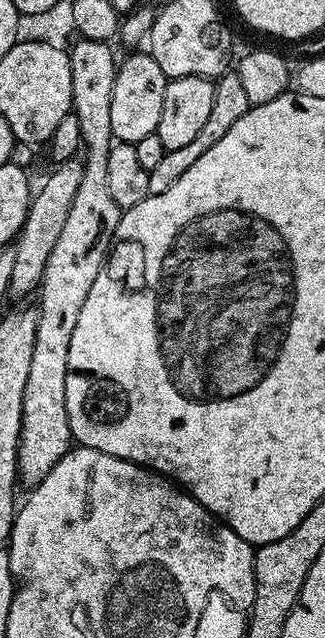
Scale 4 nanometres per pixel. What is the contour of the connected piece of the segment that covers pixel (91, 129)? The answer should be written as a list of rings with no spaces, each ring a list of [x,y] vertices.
[[[83,38],[75,41],[77,44],[70,48],[68,57],[70,58],[70,86],[72,87],[72,112],[78,118],[78,124],[82,126],[82,159],[84,161],[84,173],[82,174],[82,183],[78,186],[78,194],[74,194],[74,206],[70,206],[70,215],[66,217],[66,222],[62,229],[62,235],[59,236],[58,242],[54,245],[54,251],[50,254],[50,262],[46,262],[46,270],[44,277],[38,289],[38,297],[40,296],[40,304],[38,303],[38,334],[34,338],[34,359],[30,362],[30,378],[26,378],[26,394],[22,398],[22,430],[20,431],[20,445],[18,446],[18,458],[16,459],[16,470],[18,480],[21,485],[35,486],[42,482],[42,478],[46,478],[46,474],[50,474],[50,470],[54,470],[54,466],[66,455],[73,447],[72,431],[70,430],[70,422],[66,414],[66,374],[68,373],[68,359],[70,358],[70,338],[74,334],[74,325],[78,323],[78,314],[82,314],[82,306],[86,302],[86,294],[90,294],[90,286],[94,286],[94,278],[98,278],[98,270],[102,270],[105,260],[108,259],[109,251],[114,243],[116,227],[120,221],[122,210],[114,202],[114,198],[110,198],[110,185],[106,183],[106,158],[110,158],[110,150],[114,143],[114,137],[110,130],[110,98],[114,94],[114,78],[118,67],[118,56],[112,53],[113,45],[109,42],[94,42]]]

